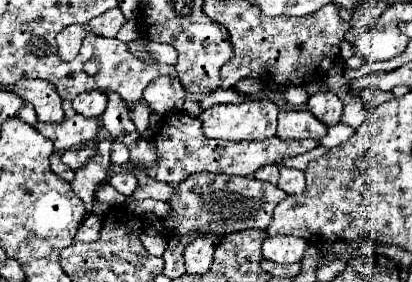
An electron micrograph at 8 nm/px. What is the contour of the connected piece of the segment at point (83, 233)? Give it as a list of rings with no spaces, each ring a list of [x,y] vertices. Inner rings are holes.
[[[90,214],[80,226],[76,234],[76,242],[96,242],[100,238],[100,228],[102,228],[102,218],[96,214]]]

